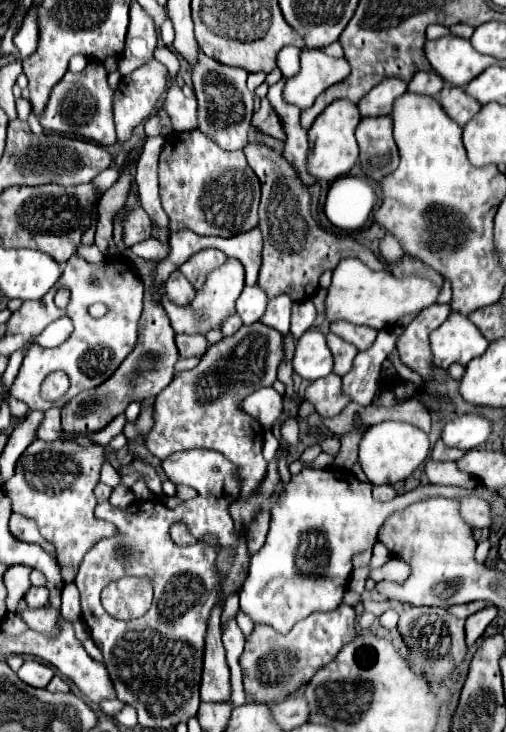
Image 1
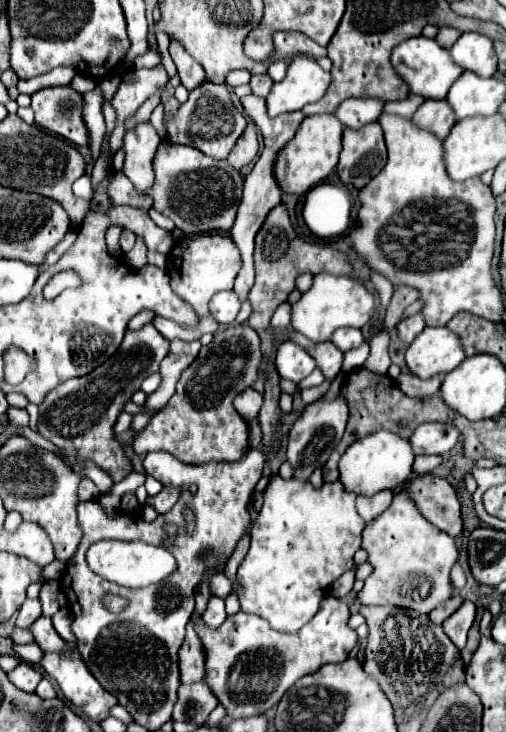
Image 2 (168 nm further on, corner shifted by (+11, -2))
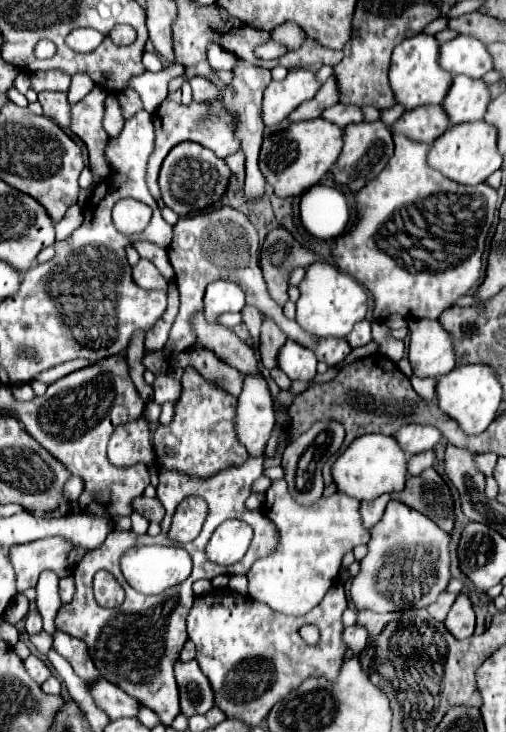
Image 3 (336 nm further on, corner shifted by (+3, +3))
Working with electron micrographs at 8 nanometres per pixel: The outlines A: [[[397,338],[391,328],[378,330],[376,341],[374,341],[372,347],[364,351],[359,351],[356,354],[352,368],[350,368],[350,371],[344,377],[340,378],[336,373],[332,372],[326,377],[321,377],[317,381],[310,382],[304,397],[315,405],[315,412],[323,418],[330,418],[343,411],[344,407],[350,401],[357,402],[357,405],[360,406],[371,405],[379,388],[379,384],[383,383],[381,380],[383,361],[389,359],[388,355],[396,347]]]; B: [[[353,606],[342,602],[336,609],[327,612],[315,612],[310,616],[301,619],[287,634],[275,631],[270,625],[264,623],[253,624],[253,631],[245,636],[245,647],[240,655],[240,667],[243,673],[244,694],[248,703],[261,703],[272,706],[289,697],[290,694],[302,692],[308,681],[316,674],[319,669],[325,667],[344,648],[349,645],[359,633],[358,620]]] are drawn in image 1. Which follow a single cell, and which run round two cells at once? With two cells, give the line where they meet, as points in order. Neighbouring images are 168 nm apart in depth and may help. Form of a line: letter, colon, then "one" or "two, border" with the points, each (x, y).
A: two, border (342, 378), (341, 390), (351, 400)
B: one

